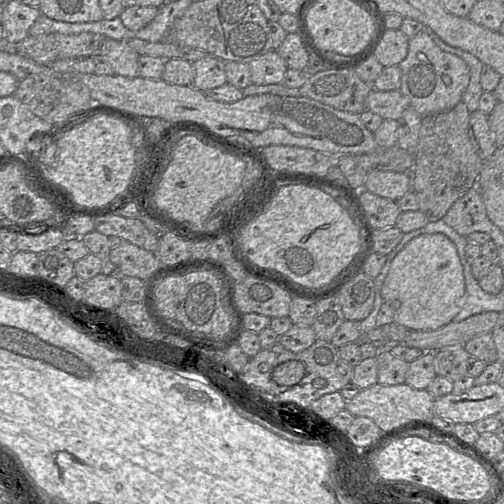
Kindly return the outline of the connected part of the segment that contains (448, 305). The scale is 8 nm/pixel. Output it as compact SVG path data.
M422 234L410 240L391 262L382 287L383 302L393 308L393 321L409 330L436 330L452 321L462 308L465 295L465 279L456 246L444 234Z

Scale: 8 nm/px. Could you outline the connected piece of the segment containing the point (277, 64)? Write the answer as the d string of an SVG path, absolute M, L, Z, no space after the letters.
M271 50L248 64L251 82L255 85L283 83L288 67L277 50Z

